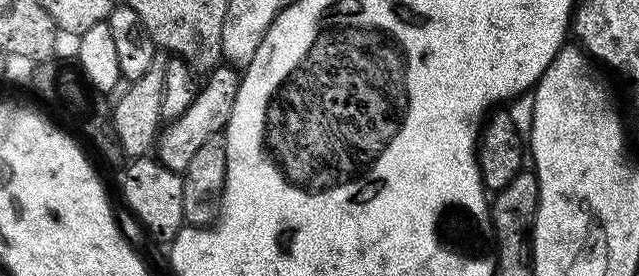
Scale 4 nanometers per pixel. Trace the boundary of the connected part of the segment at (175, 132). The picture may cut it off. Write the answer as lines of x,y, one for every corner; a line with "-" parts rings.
219,64
207,78
210,79
207,80
206,86
204,82
192,104
188,104
188,112
184,112
184,116
167,121
157,135
156,157
164,164
164,168
185,172
188,168
188,160
196,156
196,151
206,141
221,135
226,125
230,123
232,106
236,104
236,96
242,83
242,74
229,64

